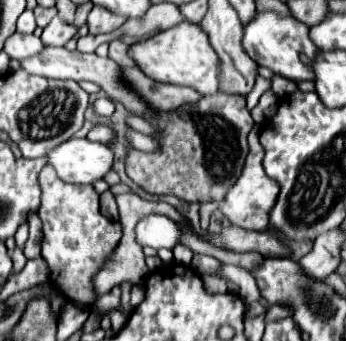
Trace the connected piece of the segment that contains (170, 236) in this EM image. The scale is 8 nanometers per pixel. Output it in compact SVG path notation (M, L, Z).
M146 216L136 224L136 238L142 246L172 250L182 238L184 226L168 216Z

